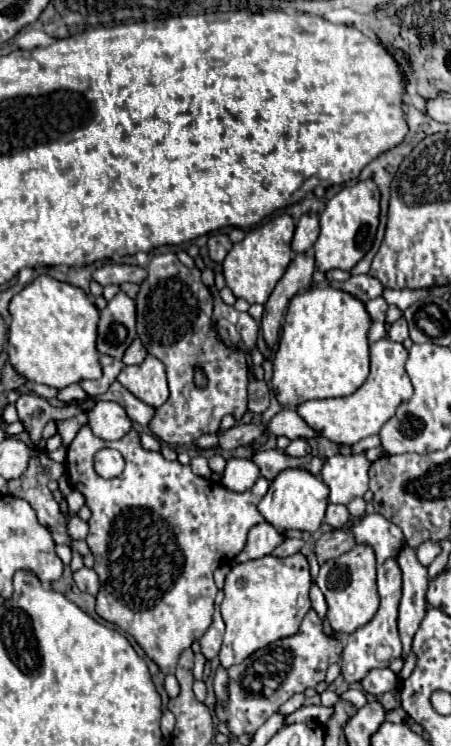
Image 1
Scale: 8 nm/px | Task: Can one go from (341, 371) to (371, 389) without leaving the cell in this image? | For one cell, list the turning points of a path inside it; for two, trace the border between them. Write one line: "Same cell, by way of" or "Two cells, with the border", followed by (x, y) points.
Two cells, with the border (296, 409), (300, 404), (308, 400), (337, 398), (354, 394), (369, 376), (369, 343)

